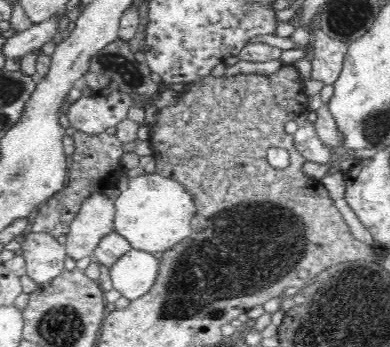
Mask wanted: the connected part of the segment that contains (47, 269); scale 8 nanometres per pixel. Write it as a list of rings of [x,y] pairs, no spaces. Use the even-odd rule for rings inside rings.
[[[26,233],[26,240],[21,244],[22,257],[26,261],[26,276],[42,285],[44,282],[50,282],[52,278],[58,276],[58,273],[64,269],[65,258],[67,252],[65,246],[62,246],[58,240],[45,233]]]

